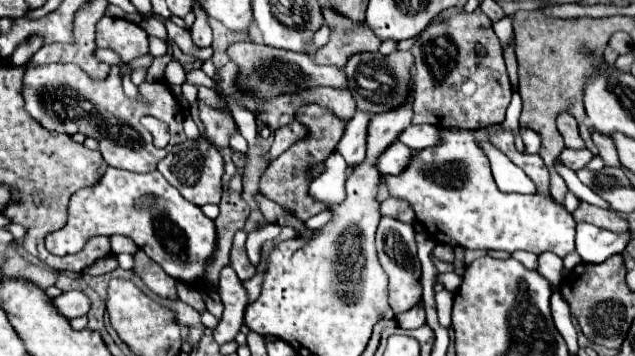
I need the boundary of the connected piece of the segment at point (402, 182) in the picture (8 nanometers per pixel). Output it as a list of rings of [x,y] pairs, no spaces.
[[[495,125],[485,127],[495,147],[499,147],[517,167],[537,185],[537,195],[503,193],[497,189],[487,155],[475,145],[473,131],[445,129],[443,143],[433,149],[417,151],[401,175],[385,175],[391,197],[407,199],[427,235],[441,245],[463,249],[529,251],[541,255],[551,251],[559,257],[575,249],[575,219],[549,199],[549,171],[539,155],[523,155],[513,145],[507,131],[495,133]]]

